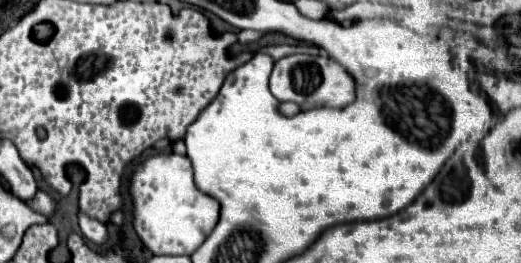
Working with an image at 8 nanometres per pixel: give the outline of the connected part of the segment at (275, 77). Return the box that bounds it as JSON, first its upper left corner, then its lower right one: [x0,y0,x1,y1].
[271,54,355,110]

